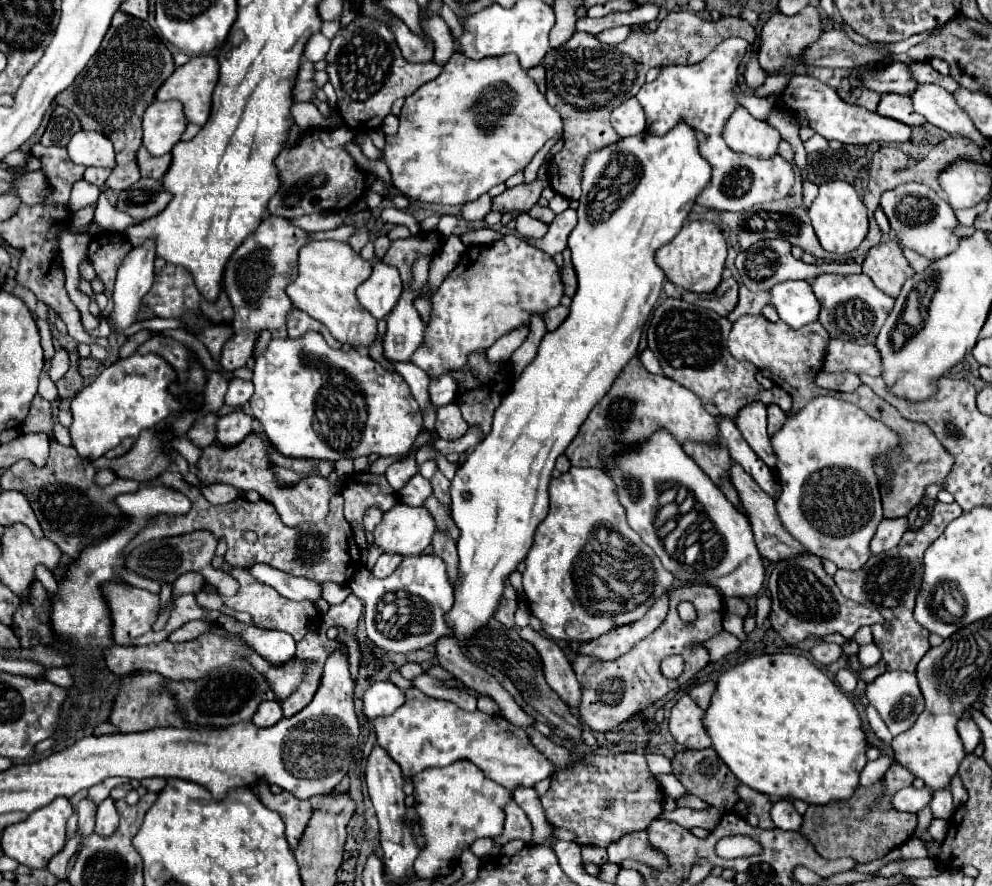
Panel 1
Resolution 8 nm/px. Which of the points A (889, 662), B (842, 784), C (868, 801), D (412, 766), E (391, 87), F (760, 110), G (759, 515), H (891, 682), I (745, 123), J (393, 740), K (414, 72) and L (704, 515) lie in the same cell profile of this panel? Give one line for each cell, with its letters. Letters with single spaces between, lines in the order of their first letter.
A
B
C
D J
E K
F
G
H
I
L

